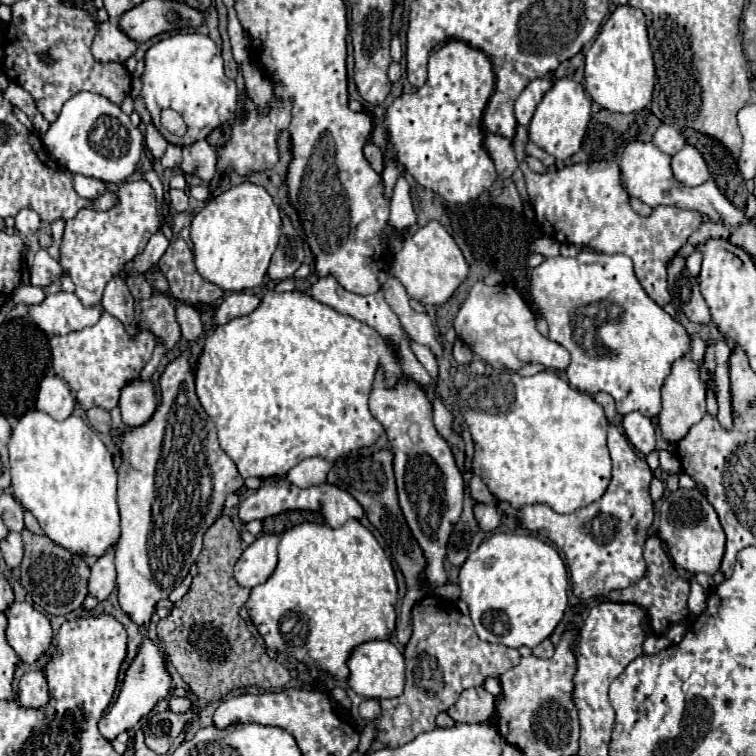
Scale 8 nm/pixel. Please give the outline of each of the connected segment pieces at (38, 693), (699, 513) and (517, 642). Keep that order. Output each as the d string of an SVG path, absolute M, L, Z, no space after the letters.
M40 670L24 674L18 684L18 696L24 708L44 708L50 698L44 674Z
M678 488L668 498L664 498L660 508L660 538L666 542L672 560L690 574L706 572L716 574L724 556L724 530L718 522L718 514L708 502L708 498L698 490Z
M492 534L480 544L480 550L474 550L460 568L458 584L462 588L460 600L468 604L470 618L474 622L476 634L492 644L504 644L512 648L528 646L534 648L542 640L546 640L556 624L562 620L564 610L568 607L569 579L566 566L558 552L534 538L534 536L518 536L518 534Z

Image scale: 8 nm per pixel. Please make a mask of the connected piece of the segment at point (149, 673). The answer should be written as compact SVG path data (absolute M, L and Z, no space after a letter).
M144 640L142 646L140 646L140 652L138 656L134 658L134 662L130 664L128 672L126 672L126 678L124 678L124 686L114 702L114 706L104 714L104 718L100 720L100 734L108 740L114 740L120 732L132 728L140 718L144 718L162 698L168 696L170 692L170 684L172 684L172 678L170 674L166 672L166 666L164 666L164 658L162 658L162 650L156 642L152 640Z

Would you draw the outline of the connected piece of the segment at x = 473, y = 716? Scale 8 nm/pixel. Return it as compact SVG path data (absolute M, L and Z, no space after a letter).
M482 686L478 688L468 688L460 694L456 704L448 710L448 714L456 722L488 722L496 710L496 698L484 690Z

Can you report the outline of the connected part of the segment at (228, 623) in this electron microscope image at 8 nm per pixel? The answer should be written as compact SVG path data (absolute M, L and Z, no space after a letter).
M220 516L204 536L204 548L196 560L198 574L192 580L190 592L176 602L172 614L162 618L156 626L160 646L168 656L168 662L184 678L190 692L198 696L198 706L192 706L184 714L154 712L142 720L140 728L146 736L146 746L156 754L166 754L172 740L184 730L186 722L196 720L200 716L200 708L222 700L230 690L248 686L276 690L290 682L290 672L266 654L254 630L240 616L240 608L250 594L248 588L238 586L232 578L232 570L240 554L242 540L238 528L228 516Z

